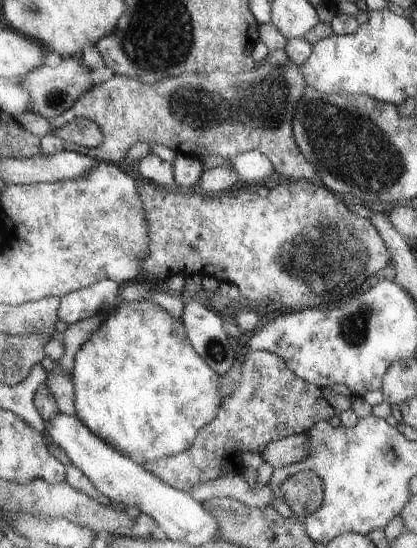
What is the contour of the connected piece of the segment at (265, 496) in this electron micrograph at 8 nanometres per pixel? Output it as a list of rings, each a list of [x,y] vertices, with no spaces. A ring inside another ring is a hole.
[[[225,473],[219,475],[213,481],[207,481],[203,485],[195,485],[187,491],[187,495],[195,497],[197,501],[209,501],[209,499],[219,499],[219,497],[229,497],[237,499],[239,503],[245,503],[247,507],[261,509],[261,507],[271,507],[273,505],[273,493],[263,487],[263,489],[249,489],[247,483],[243,481],[241,475]]]

